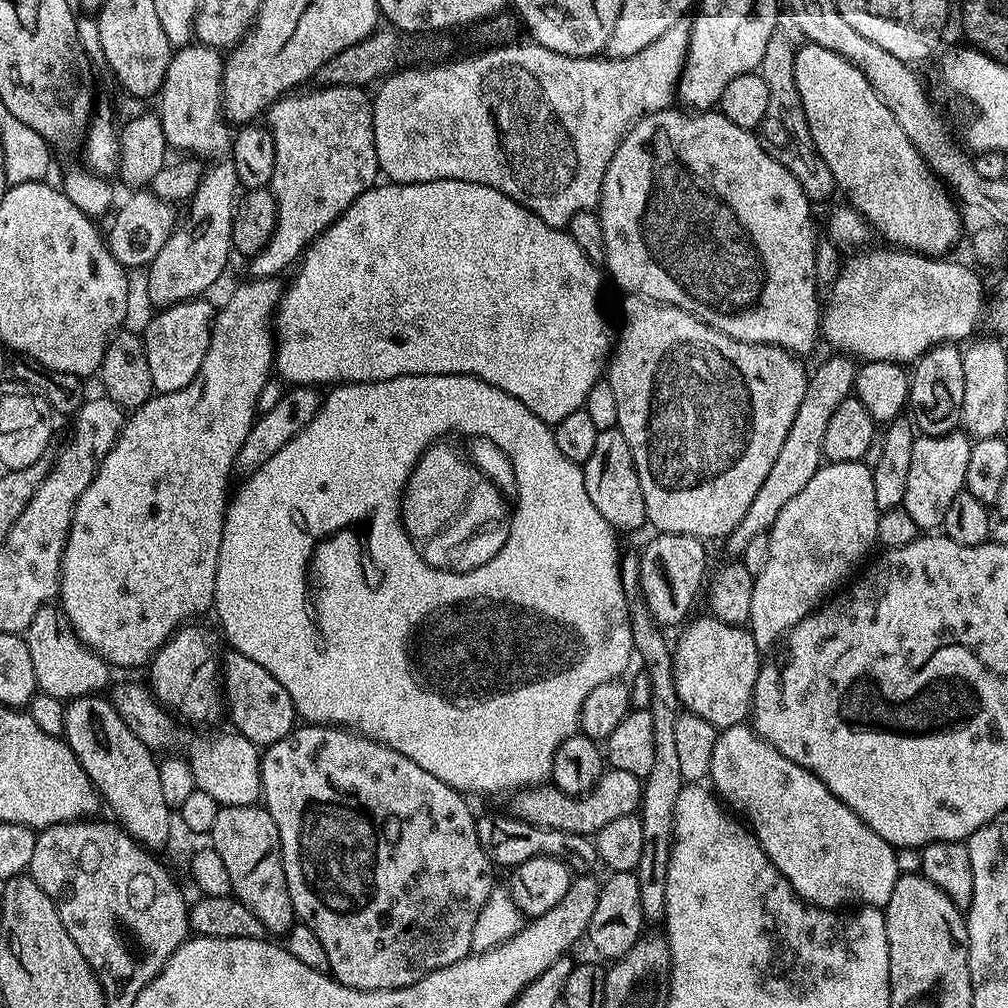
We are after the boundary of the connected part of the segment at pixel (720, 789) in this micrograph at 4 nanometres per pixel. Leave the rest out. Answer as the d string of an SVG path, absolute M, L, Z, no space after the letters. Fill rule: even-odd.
M743 723L723 729L717 735L714 755L710 757L710 784L715 795L737 817L748 819L747 827L756 835L768 860L774 862L805 904L833 910L845 906L883 909L890 902L890 894L894 894L896 880L902 874L896 861L897 849L878 838L878 834L874 834L874 830L870 830L870 826L866 826L866 822L862 822L862 818L843 804L813 772L790 762L786 754L778 754L755 728Z

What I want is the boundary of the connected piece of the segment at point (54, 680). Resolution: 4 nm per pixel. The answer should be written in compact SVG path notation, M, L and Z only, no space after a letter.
M49 602L40 608L22 635L26 646L30 646L30 659L34 661L34 678L39 691L67 702L80 696L103 693L103 688L109 687L108 679L113 669L76 637L71 626L66 626L61 609L55 603Z

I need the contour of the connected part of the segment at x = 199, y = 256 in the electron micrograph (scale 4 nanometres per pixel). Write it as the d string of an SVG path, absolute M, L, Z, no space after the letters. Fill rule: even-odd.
M230 162L216 164L209 167L204 175L200 177L200 185L192 199L187 201L188 213L181 215L176 222L176 229L166 238L166 246L158 250L158 254L147 265L148 272L148 300L156 304L157 309L169 308L171 304L177 304L183 300L194 300L205 295L207 288L212 288L220 280L224 267L228 264L228 255L233 255L232 246L232 215L236 210L238 199L238 181L236 179L236 168Z

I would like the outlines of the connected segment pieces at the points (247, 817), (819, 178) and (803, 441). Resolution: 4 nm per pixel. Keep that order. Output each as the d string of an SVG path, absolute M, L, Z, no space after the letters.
M259 803L221 807L210 839L210 847L216 851L218 858L222 858L226 874L230 874L232 895L250 909L258 922L262 922L265 933L276 938L287 936L293 924L297 923L296 911L286 886L278 826L274 826L274 818L267 808Z
M779 34L766 42L766 54L762 54L758 74L766 82L766 90L770 90L770 99L766 106L766 118L762 118L758 132L766 151L786 166L794 178L798 178L798 186L802 186L809 200L819 202L837 195L838 189L834 174L830 174L830 166L826 166L822 154L818 154L818 146L814 146L814 138L810 138L810 126L806 122L806 110L802 110L798 82L794 82L796 49L797 45L792 44L790 38Z
M832 354L829 360L824 360L816 369L811 369L806 386L806 394L802 394L802 406L798 406L798 414L794 414L794 422L790 426L790 434L786 434L786 442L782 442L782 450L778 450L778 458L774 466L770 466L770 474L766 474L766 482L762 482L758 494L754 494L754 502L742 514L742 522L734 526L734 530L723 541L729 557L743 557L746 546L758 534L772 531L774 522L778 522L778 514L782 514L782 506L801 492L814 478L814 474L824 460L822 438L826 436L826 425L830 422L834 410L842 406L847 396L853 395L856 382L857 361L843 354Z

